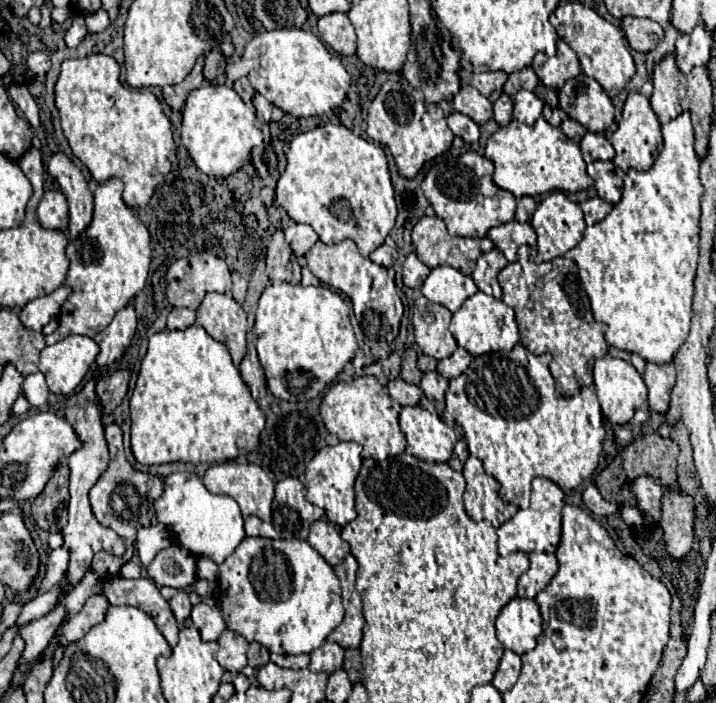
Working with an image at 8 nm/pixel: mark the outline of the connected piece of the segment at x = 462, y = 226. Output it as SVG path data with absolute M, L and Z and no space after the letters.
M466 150L458 156L444 154L436 158L424 176L422 192L432 204L438 218L442 218L452 236L476 236L484 238L488 228L514 220L516 200L510 192L496 188L492 182L494 164L486 156L474 150Z

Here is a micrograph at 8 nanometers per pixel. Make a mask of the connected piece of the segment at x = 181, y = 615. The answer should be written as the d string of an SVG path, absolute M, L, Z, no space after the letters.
M178 590L170 600L168 600L176 620L180 626L184 626L186 618L190 616L190 610L192 610L192 604L190 604L190 598L188 598L188 590Z

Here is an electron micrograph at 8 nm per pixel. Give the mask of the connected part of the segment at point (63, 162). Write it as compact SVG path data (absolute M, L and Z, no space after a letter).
M62 152L54 154L50 158L48 164L48 172L54 174L56 182L60 184L60 190L66 194L68 198L68 206L70 206L70 238L78 238L88 224L92 222L92 214L94 214L94 198L92 192L80 172L80 168L70 162Z

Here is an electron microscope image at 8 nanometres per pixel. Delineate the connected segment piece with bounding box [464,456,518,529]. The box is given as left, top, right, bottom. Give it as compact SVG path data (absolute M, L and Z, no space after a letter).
M468 458L464 464L464 478L466 478L466 492L464 492L464 506L472 520L488 520L497 529L508 521L518 508L504 502L498 494L500 484L488 476L482 468L482 460Z

